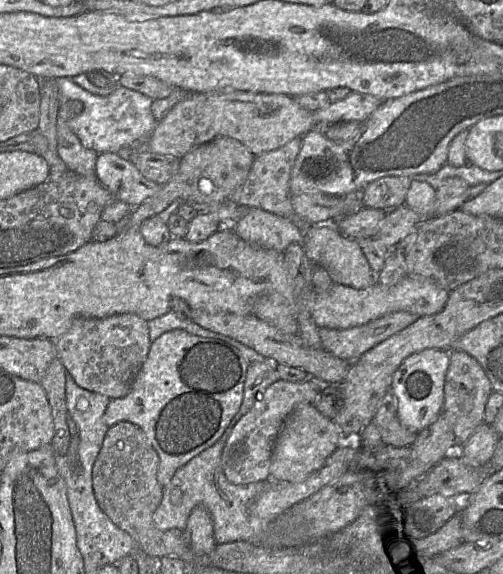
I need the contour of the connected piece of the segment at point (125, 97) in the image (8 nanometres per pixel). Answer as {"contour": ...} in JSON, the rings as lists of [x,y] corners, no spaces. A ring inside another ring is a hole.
{"contour":[[[71,77],[55,78],[60,92],[60,103],[77,100],[82,103],[82,111],[69,120],[70,130],[82,145],[100,153],[124,154],[135,149],[139,142],[146,142],[156,128],[158,120],[151,112],[153,100],[140,92],[117,85],[107,96],[92,94],[76,83]]]}

